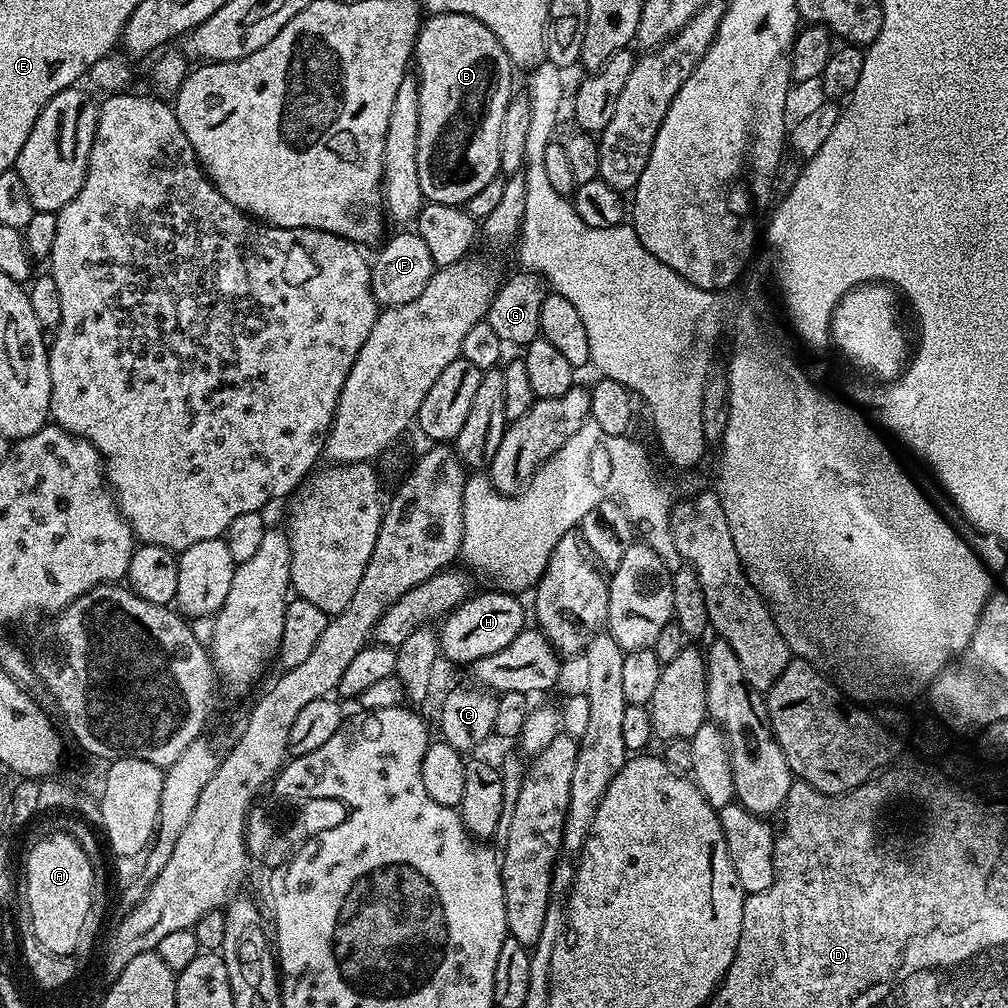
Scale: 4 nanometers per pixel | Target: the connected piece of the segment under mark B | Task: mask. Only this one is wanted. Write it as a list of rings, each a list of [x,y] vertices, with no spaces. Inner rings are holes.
[[[432,14],[421,23],[414,53],[414,72],[420,81],[418,106],[418,182],[425,201],[462,206],[500,171],[502,117],[512,101],[514,65],[504,47],[482,22],[466,14]]]

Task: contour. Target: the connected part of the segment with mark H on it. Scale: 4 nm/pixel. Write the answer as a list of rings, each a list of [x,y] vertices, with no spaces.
[[[491,591],[481,596],[469,595],[468,599],[444,617],[438,628],[439,651],[444,660],[446,658],[456,664],[471,666],[490,654],[498,654],[498,650],[510,646],[510,642],[514,642],[514,638],[524,631],[524,608],[516,601],[519,599],[511,592]]]

